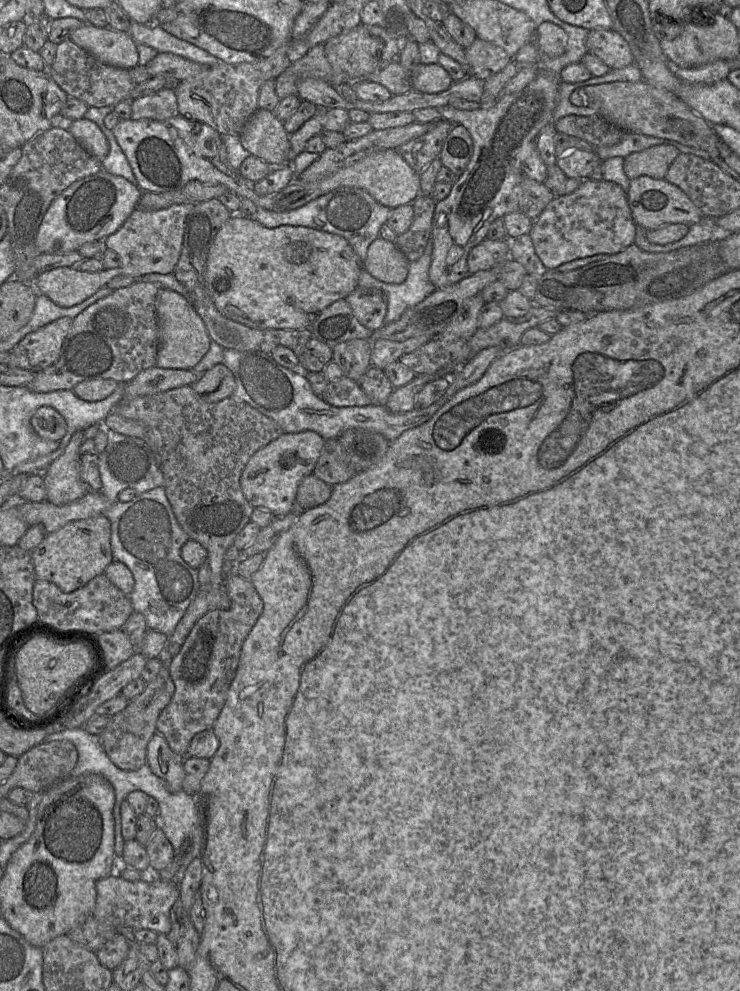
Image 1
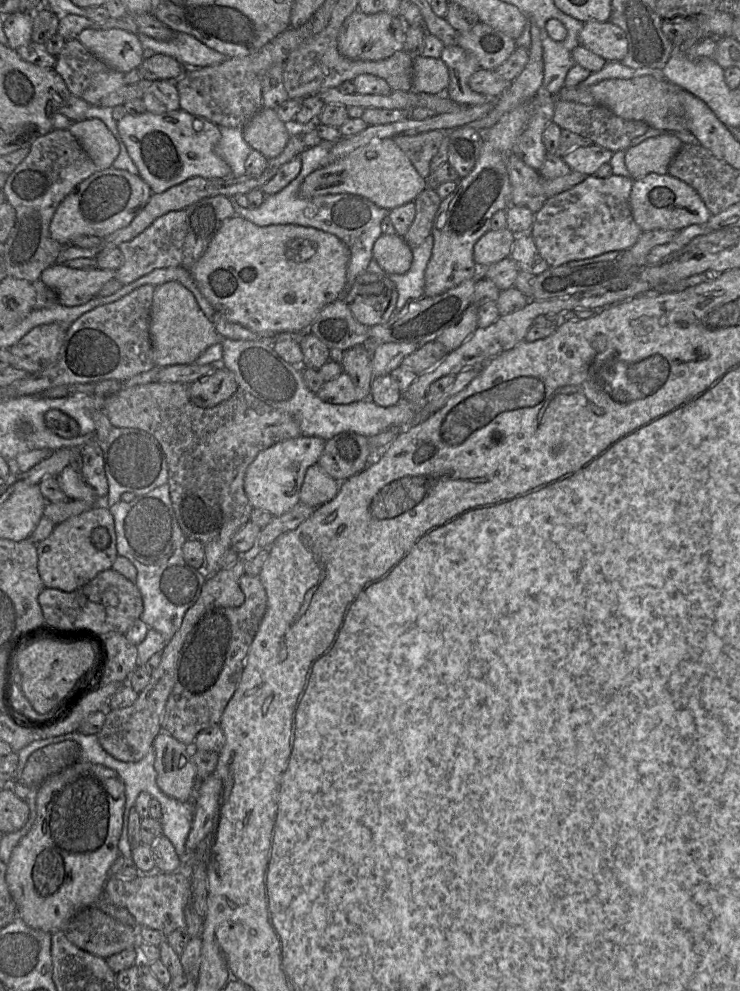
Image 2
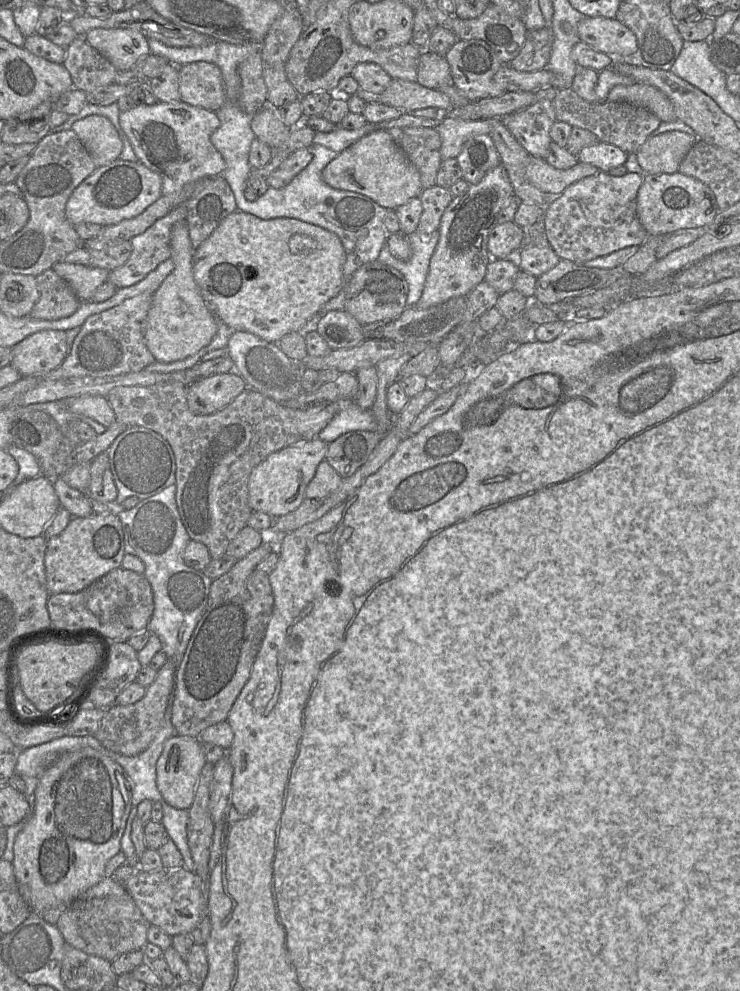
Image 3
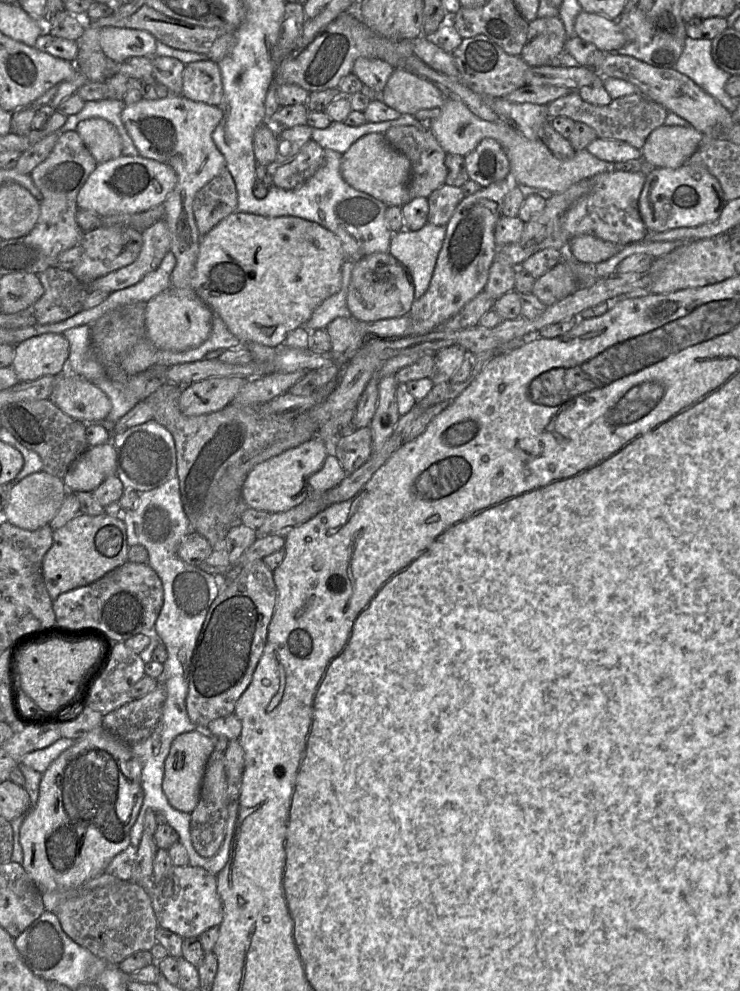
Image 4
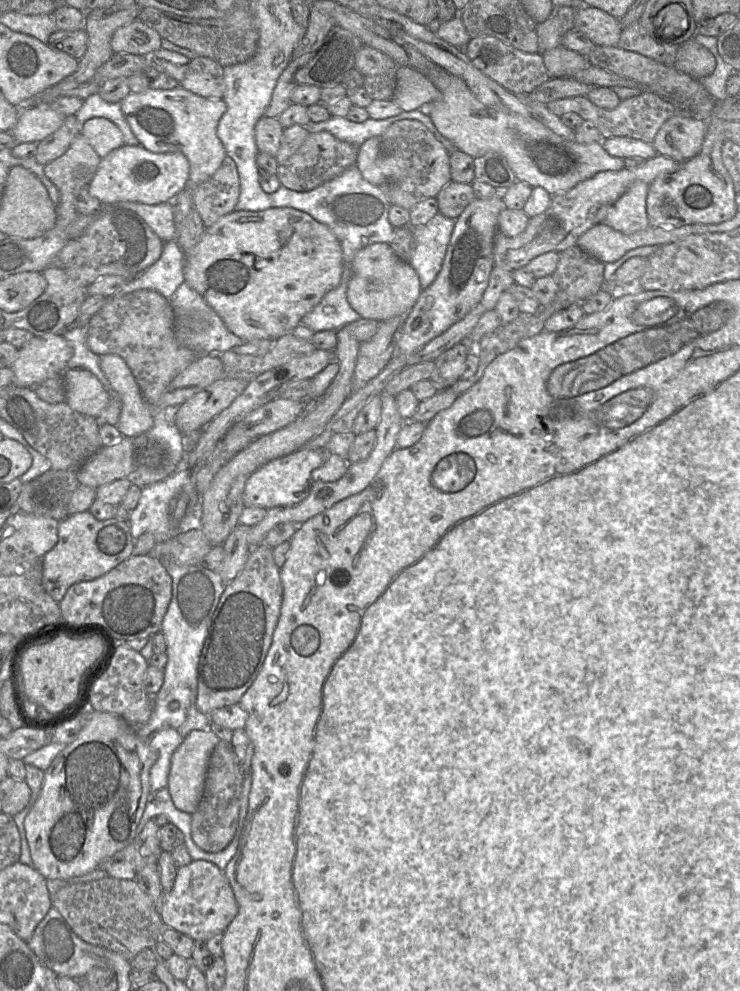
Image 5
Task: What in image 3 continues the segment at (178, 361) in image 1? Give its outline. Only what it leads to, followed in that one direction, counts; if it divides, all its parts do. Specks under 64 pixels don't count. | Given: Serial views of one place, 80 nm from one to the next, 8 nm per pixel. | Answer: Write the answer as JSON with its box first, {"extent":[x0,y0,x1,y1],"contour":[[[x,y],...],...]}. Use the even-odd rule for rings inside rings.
{"extent":[145,220,217,363],"contour":[[[186,220],[176,222],[171,230],[171,258],[175,263],[174,270],[162,282],[152,295],[152,303],[148,310],[145,326],[145,343],[156,361],[170,363],[183,360],[207,346],[214,338],[217,330],[217,320],[202,298],[193,276],[193,255],[189,229]]]}

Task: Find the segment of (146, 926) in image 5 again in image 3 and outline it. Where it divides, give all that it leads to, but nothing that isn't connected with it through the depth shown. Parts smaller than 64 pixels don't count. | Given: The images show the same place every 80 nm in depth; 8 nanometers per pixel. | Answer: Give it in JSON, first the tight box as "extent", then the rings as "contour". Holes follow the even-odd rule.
{"extent":[56,897,151,962],"contour":[[[106,897],[75,900],[62,913],[56,926],[67,943],[87,954],[112,962],[123,953],[141,950],[148,943],[147,932],[151,925],[132,899]]]}

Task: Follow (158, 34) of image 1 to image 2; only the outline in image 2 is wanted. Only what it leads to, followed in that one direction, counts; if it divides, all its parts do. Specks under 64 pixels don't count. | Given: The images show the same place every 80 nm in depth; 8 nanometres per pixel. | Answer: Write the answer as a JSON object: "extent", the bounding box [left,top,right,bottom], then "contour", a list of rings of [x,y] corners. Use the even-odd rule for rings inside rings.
{"extent":[137,33,225,69],"contour":[[[176,33],[170,40],[162,41],[144,34],[137,34],[144,49],[151,49],[156,54],[171,56],[183,64],[186,69],[201,68],[205,66],[217,65],[224,62],[225,55],[206,46],[195,37],[186,33]]]}

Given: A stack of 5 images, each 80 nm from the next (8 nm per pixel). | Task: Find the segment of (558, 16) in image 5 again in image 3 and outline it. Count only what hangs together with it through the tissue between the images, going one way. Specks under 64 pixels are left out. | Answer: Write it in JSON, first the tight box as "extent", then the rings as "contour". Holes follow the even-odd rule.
{"extent":[508,27,554,72],"contour":[[[551,27],[527,32],[525,43],[519,54],[508,63],[516,71],[531,72],[546,68],[554,41]]]}

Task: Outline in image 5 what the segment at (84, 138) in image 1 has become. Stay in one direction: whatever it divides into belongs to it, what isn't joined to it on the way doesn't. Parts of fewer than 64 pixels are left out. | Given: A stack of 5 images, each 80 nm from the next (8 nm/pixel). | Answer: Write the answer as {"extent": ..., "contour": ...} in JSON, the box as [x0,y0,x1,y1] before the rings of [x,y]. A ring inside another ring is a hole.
{"extent":[81,118,124,159],"contour":[[[92,118],[81,126],[81,134],[102,159],[124,146],[121,130],[106,118]]]}

